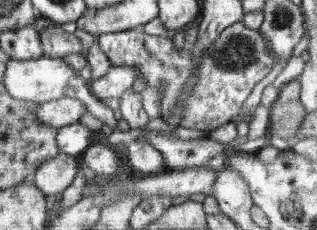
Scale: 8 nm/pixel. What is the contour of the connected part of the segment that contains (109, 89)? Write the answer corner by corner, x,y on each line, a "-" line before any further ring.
128,66
110,67
106,74
94,80
90,80
88,88
99,99
119,98
132,86
136,79
136,68

